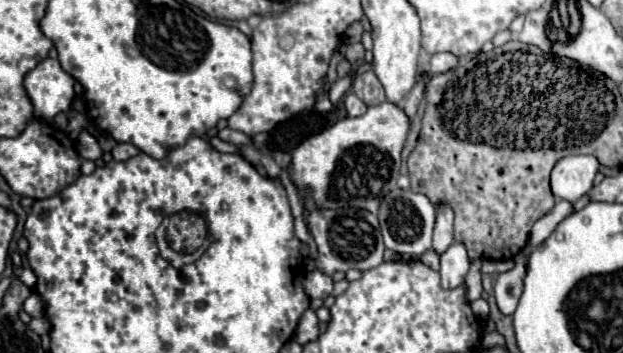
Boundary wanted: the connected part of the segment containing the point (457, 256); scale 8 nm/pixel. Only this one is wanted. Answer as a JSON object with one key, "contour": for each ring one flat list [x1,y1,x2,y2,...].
{"contour":[[453,243,443,255,441,255,441,287,443,289,455,289,463,283,465,275,469,271,469,259,467,249,461,243]]}

